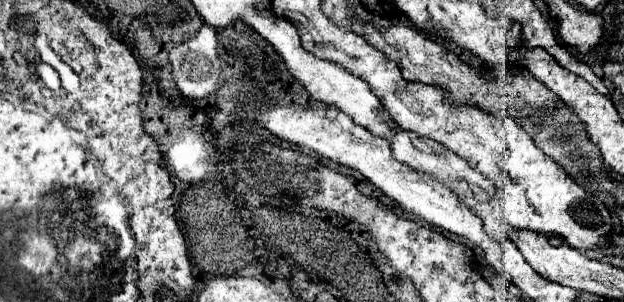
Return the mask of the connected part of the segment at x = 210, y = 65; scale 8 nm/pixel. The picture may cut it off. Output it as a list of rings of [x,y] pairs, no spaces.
[[[202,26],[194,38],[176,44],[168,54],[168,62],[172,66],[172,78],[176,82],[176,88],[182,92],[182,96],[196,100],[208,98],[220,90],[222,64],[216,52],[216,30],[212,26]]]

